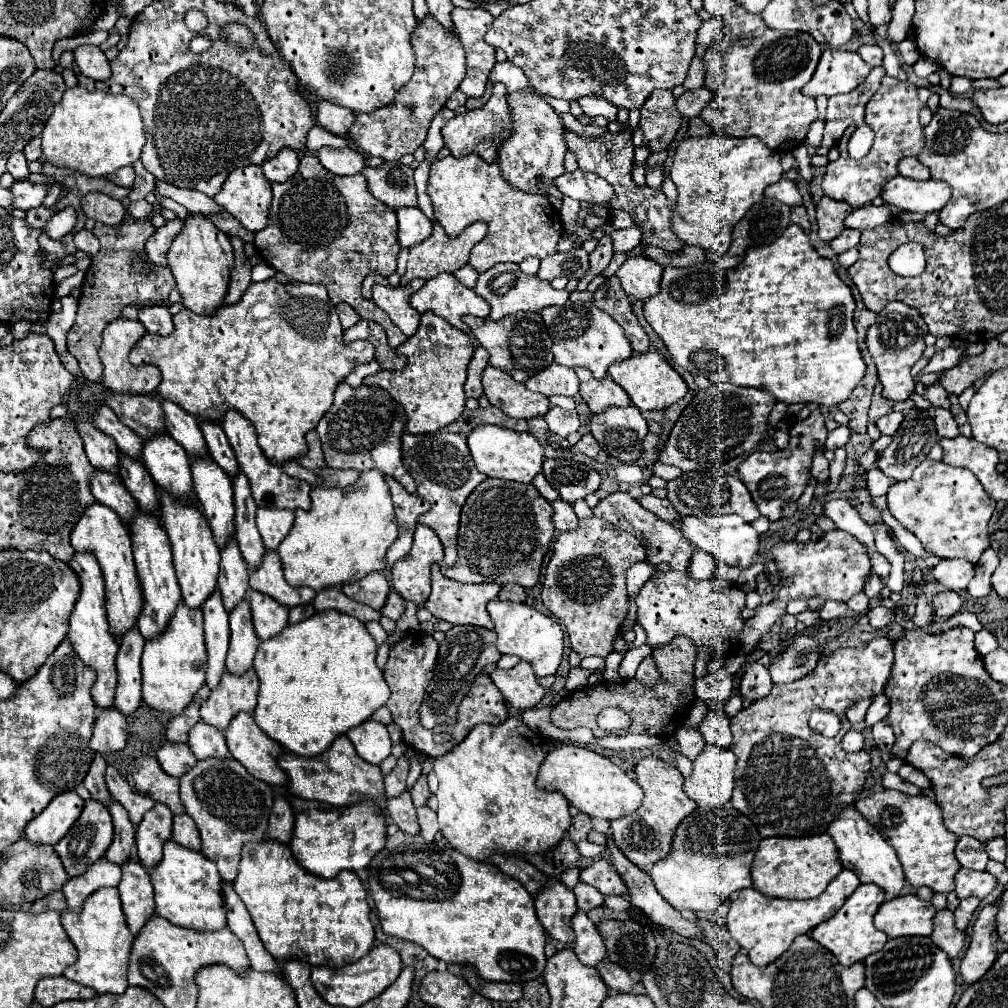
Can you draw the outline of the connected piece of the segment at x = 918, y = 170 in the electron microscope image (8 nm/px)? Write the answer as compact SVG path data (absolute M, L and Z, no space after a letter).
M916 157L902 159L898 163L898 171L900 171L900 175L910 177L910 179L930 179L930 173L928 173L926 165L922 165Z

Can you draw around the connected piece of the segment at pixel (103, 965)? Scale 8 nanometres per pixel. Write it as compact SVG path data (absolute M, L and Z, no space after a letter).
M98 889L94 897L86 899L86 905L82 905L82 913L70 913L70 909L66 909L60 913L60 917L62 927L78 949L78 961L64 971L64 977L92 987L98 993L124 993L128 987L126 967L134 935L124 921L118 889Z

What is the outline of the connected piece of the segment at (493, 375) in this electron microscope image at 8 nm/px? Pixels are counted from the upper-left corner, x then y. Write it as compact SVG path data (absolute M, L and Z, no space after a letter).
M486 367L482 373L484 395L488 401L508 413L514 419L532 419L546 415L550 401L544 395L528 391L522 383L516 383L510 375L496 367Z

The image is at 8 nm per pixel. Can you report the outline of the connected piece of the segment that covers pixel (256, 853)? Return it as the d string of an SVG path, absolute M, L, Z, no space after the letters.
M266 839L242 847L242 861L238 867L238 877L234 881L234 891L244 901L264 947L280 963L296 957L300 961L308 961L310 965L340 967L344 963L358 961L372 949L374 925L370 921L366 887L354 871L340 871L334 879L316 877L298 865L288 845Z

